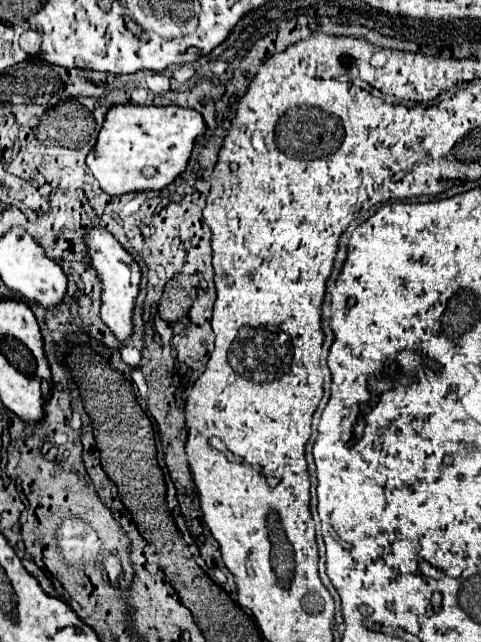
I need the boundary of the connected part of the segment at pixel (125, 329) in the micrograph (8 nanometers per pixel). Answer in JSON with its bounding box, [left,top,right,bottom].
[83,227,141,341]

